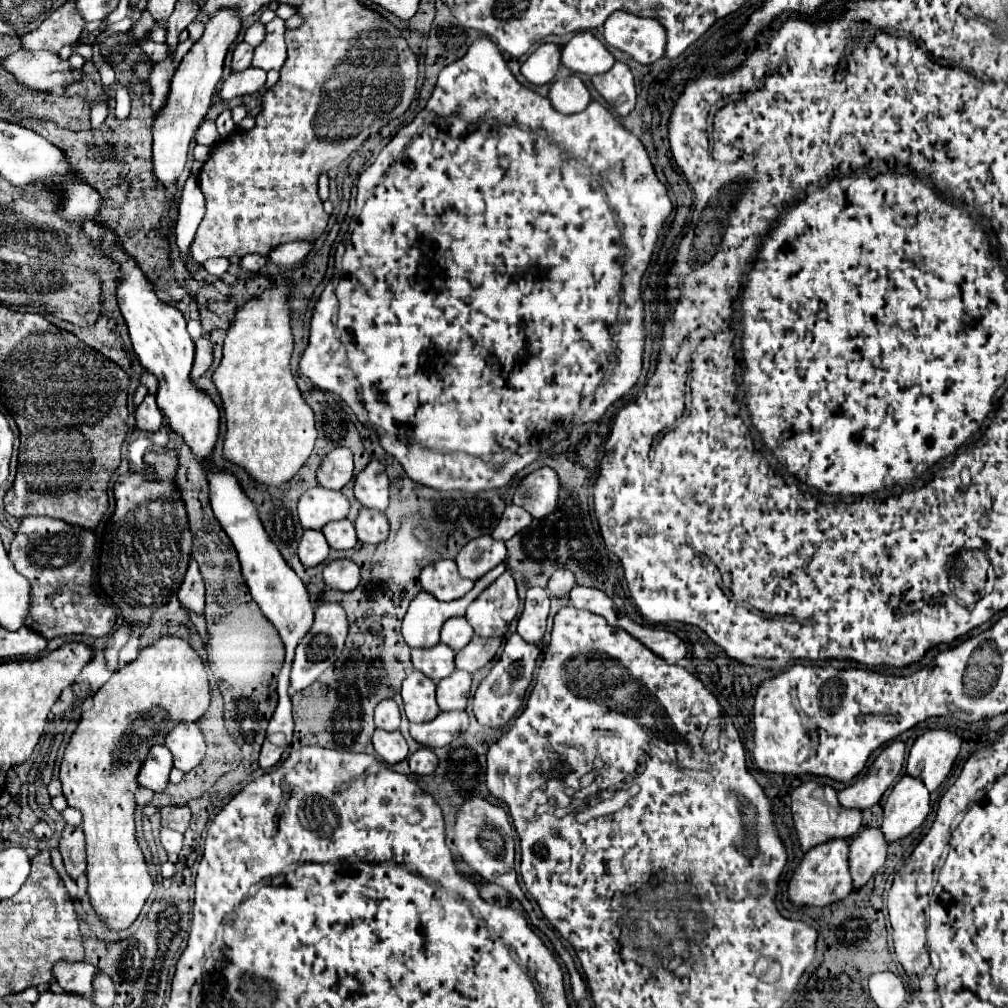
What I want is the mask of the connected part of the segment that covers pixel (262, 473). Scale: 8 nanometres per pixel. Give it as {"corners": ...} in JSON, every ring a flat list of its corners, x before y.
{"corners":[[272,287,254,299,250,299,238,313,234,325,228,329,224,339,224,355,220,367,214,371,212,381,222,397,226,413,226,435,224,435,224,459,232,465,244,467,254,481,278,487,290,481,306,463,314,449,316,427,310,405,302,399,300,389,290,371,292,355,292,333,290,333,290,309,288,291,284,287]]}

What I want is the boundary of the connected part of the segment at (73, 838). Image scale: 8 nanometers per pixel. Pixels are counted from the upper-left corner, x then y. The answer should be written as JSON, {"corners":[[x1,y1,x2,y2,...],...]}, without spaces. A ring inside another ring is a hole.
{"corners":[[66,825,60,839,60,854,72,879,76,880,76,877,86,871,85,837,81,827]]}

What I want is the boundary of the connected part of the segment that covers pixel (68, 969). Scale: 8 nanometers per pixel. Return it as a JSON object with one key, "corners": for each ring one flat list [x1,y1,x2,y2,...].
{"corners":[[58,961,52,965,52,973,62,991,92,995,94,993,94,975,100,973,100,969,84,961,82,963]]}

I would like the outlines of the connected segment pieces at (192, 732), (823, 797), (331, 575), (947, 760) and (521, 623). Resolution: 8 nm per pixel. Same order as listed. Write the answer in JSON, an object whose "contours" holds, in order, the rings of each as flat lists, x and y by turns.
{"contours":[[[196,723,178,725,176,729,172,729,168,733,164,745,174,755,174,767,184,773,194,769,202,761,204,751,206,751,204,737,202,737,200,729,196,727]],[[806,781,792,791,790,809,802,851,808,851,814,845,820,845,836,837,852,839,862,825,860,809,842,809,842,805,838,805,838,791,832,785,820,785,816,781]],[[338,559,324,567,324,581,330,589,350,593,360,583,360,569,352,559]],[[930,729,920,735,908,755,906,773,920,777,928,791,934,791,950,773,960,753,962,737,946,729]],[[532,587,526,593,524,611,518,619,518,635,530,643,538,643,546,631,546,617,550,609,550,597,546,589]]]}

